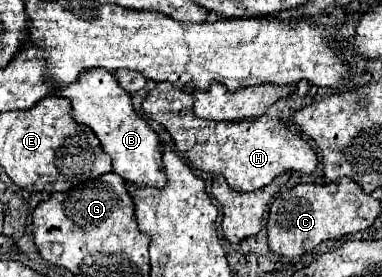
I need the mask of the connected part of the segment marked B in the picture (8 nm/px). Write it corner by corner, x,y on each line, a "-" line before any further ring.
104,68
84,70
76,82
58,86
54,94
68,98
72,104
72,118
94,130
102,148
112,158
112,168
116,174
120,174
126,182
134,182
140,186
164,186
166,178
162,172
160,138
150,128
150,124
136,114
132,96
120,86
118,78
112,72

